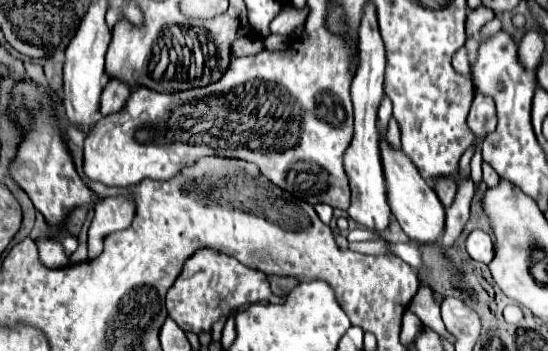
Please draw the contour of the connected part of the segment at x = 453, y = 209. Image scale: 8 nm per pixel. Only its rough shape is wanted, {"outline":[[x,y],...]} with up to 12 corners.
{"outline":[[471,177],[457,183],[441,239],[455,243],[469,219],[475,185]]}

